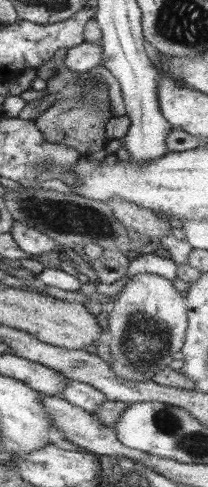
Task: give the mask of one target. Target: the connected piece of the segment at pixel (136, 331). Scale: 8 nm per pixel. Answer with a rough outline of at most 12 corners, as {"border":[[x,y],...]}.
{"border":[[138,273],[109,307],[111,369],[132,382],[172,363],[185,297]]}

